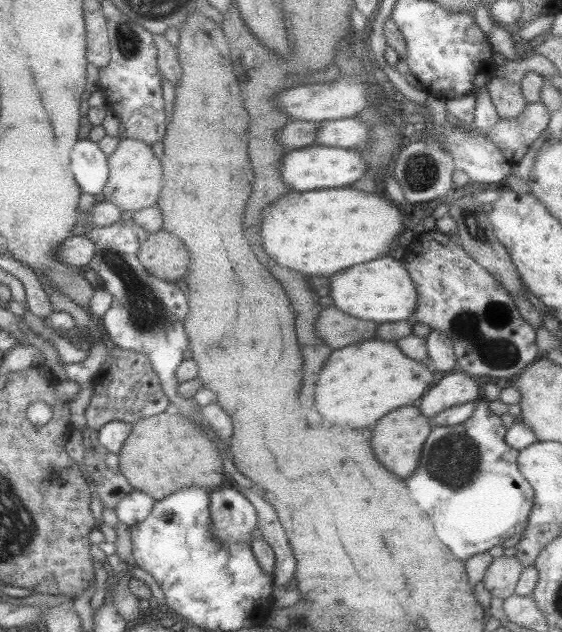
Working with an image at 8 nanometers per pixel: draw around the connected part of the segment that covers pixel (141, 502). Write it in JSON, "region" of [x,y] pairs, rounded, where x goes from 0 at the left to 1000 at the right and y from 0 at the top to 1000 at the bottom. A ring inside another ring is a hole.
{"region":[[[237,775],[203,801],[203,810],[212,824],[230,835],[233,831],[258,823],[276,796],[278,791],[260,778]]]}

